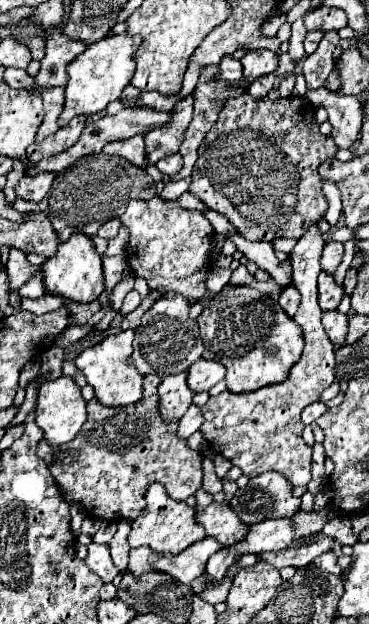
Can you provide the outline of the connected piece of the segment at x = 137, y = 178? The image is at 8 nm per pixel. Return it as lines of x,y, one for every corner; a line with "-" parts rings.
99,153
87,155
69,169
65,169
63,173
57,173
51,185
51,193
47,193
47,197
37,205
39,211
51,217
59,243
63,243
69,239
69,235
79,231
85,233
87,237
93,237
99,225
103,225
109,219
121,217
131,199
151,197
155,197
155,181
145,173
145,169
131,165
121,157

